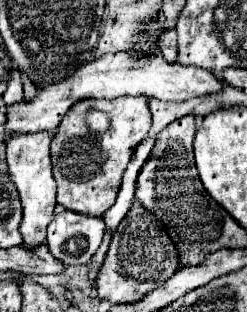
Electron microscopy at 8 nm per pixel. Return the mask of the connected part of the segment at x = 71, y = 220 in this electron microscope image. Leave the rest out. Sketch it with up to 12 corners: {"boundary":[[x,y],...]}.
{"boundary":[[62,210],[48,224],[50,252],[88,264],[104,218]]}

